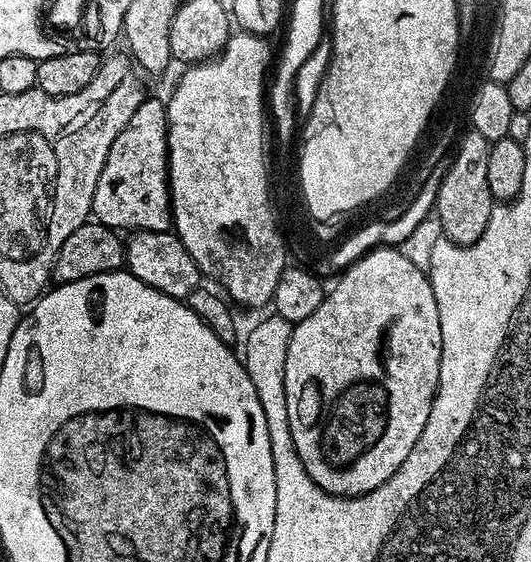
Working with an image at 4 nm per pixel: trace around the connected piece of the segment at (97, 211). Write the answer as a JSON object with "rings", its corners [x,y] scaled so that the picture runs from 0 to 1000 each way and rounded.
{"rings":[[[271,176],[249,212],[218,240],[218,254],[211,254],[211,269],[203,269],[203,283],[196,283],[196,297],[188,304],[188,319],[181,319],[181,340],[173,354],[173,386],[190,400],[217,411],[294,411],[318,415],[324,407],[324,374],[320,368],[320,299],[313,274],[313,189],[301,178]]]}

